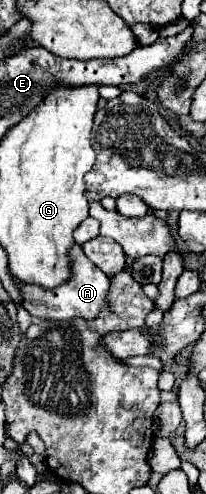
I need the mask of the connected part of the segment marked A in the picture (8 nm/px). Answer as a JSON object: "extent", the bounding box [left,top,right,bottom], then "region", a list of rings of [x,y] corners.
{"extent":[16,245,110,319],"region":[[[80,245],[72,249],[72,279],[56,287],[54,291],[46,291],[36,285],[20,285],[16,281],[20,293],[22,293],[22,305],[30,311],[32,317],[38,319],[96,319],[100,311],[108,305],[108,291],[110,291],[110,279],[92,263],[86,259]]]}

